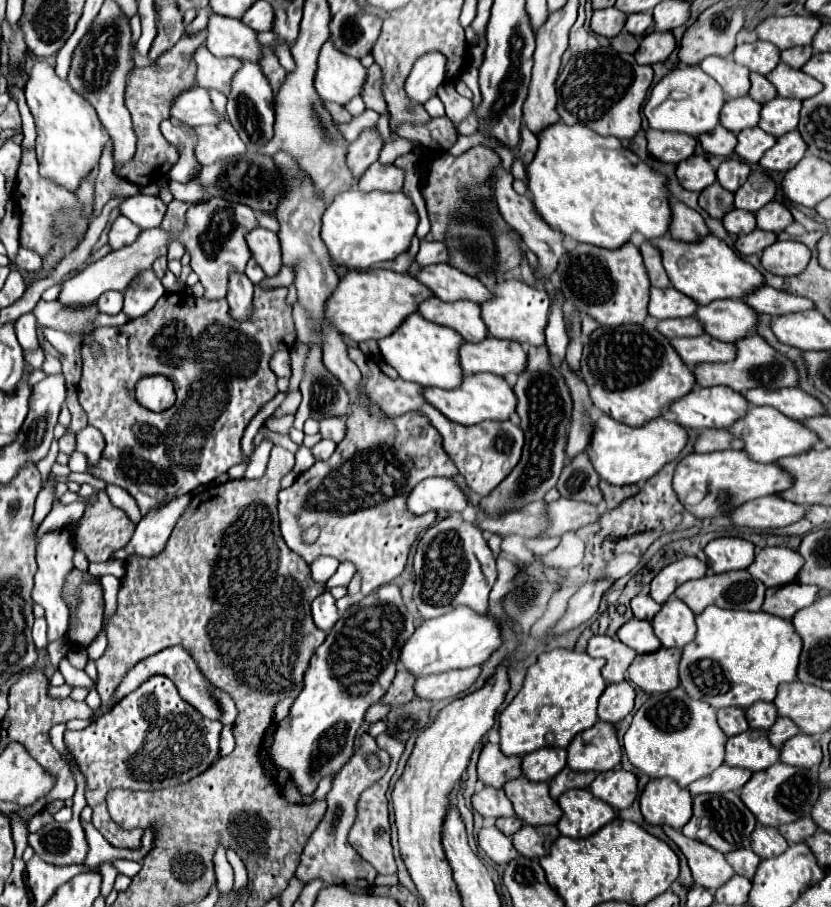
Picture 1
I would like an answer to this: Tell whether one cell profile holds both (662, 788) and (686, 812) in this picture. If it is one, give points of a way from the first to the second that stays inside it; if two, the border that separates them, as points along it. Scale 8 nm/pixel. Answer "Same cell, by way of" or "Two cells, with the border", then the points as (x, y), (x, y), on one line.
Same cell, by way of (671, 806)

